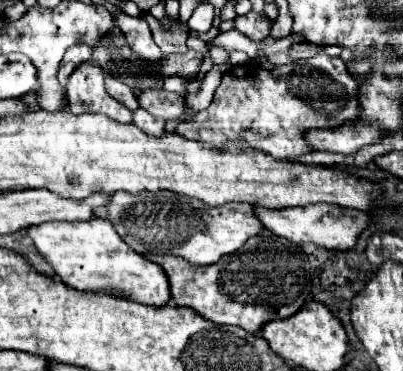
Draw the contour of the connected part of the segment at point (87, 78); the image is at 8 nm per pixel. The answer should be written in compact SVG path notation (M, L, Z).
M82 62L68 76L66 94L68 94L68 110L74 114L100 112L124 124L132 122L132 112L118 100L110 98L110 94L106 94L104 72L96 64Z

